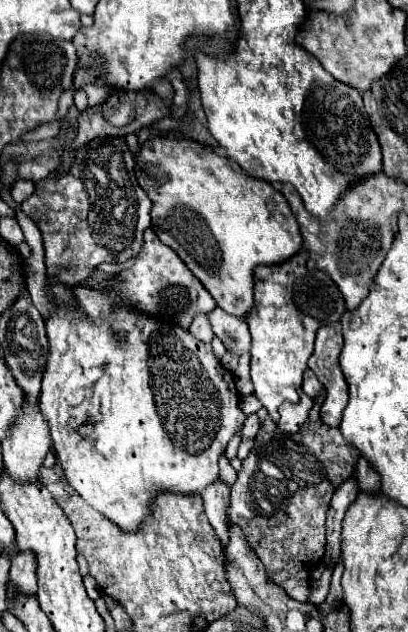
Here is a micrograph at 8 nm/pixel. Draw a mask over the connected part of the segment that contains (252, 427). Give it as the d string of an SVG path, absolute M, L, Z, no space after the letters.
M250 415L242 427L242 439L254 439L258 433L258 417L256 415Z

